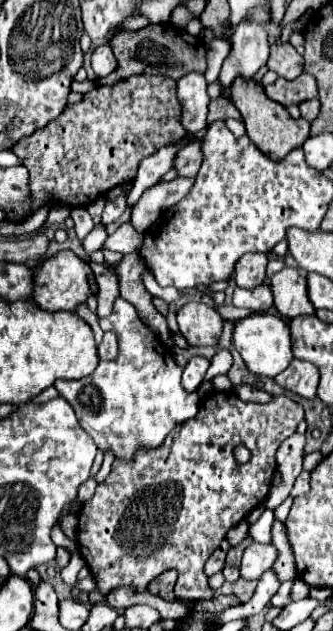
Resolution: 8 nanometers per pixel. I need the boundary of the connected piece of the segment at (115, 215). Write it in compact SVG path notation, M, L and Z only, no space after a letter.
M122 196L116 198L114 202L106 202L106 208L102 212L102 224L108 226L108 224L116 222L124 214L124 210L126 210L126 198L122 198Z

